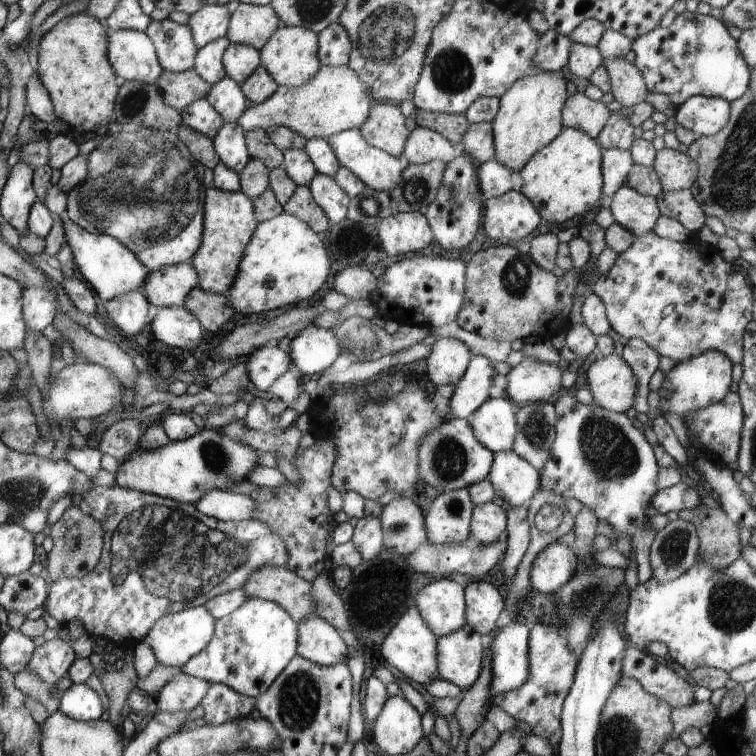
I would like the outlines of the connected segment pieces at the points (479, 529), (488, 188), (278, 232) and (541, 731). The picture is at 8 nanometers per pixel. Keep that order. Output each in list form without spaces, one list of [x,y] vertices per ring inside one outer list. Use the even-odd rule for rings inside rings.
[[[492,501],[475,505],[471,514],[471,537],[485,545],[498,541],[500,532],[507,528],[507,512]]]
[[[492,158],[484,161],[479,168],[479,189],[484,200],[512,191],[514,174],[503,163]]]
[[[280,213],[259,223],[247,244],[239,272],[226,292],[227,303],[240,314],[263,314],[298,304],[320,290],[328,280],[330,258],[318,233],[303,219]]]
[[[541,622],[529,627],[530,674],[527,681],[519,689],[494,695],[491,704],[502,708],[514,720],[529,724],[532,734],[543,739],[556,738],[563,726],[563,705],[570,696],[571,686],[578,672],[579,658],[567,645],[567,638],[562,630],[550,628]]]

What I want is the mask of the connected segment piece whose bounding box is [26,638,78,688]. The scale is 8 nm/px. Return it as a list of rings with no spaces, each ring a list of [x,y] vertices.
[[[55,638],[39,646],[28,661],[26,670],[32,670],[51,688],[67,676],[72,663],[78,658],[72,644]]]

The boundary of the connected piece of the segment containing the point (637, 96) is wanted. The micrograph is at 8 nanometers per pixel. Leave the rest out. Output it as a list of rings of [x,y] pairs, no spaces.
[[[630,57],[604,58],[602,65],[610,77],[611,92],[622,107],[633,107],[646,100],[649,90]]]

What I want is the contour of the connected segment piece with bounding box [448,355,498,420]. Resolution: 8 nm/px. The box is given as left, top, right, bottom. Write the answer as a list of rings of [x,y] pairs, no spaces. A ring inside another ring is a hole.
[[[474,355],[466,374],[455,384],[449,397],[449,414],[452,417],[470,420],[473,412],[490,397],[488,388],[492,386],[496,374],[498,373],[492,369],[489,358]]]

